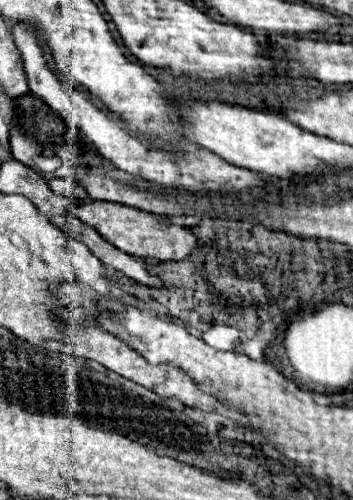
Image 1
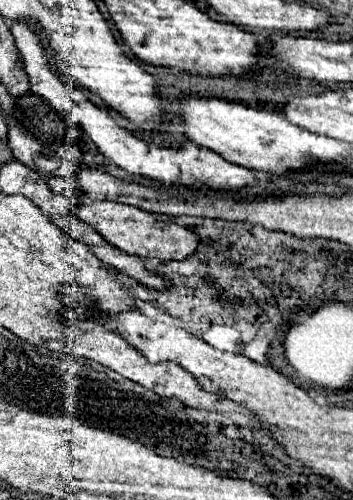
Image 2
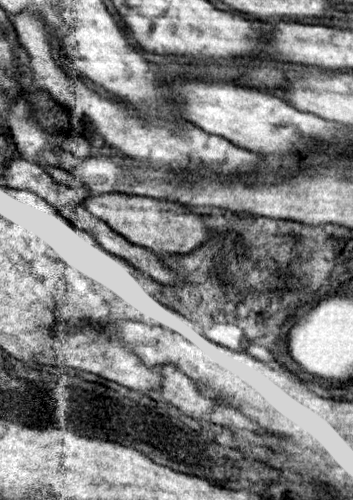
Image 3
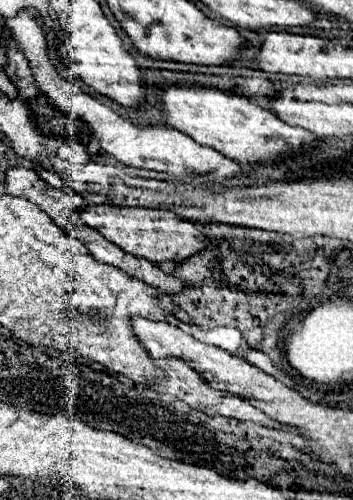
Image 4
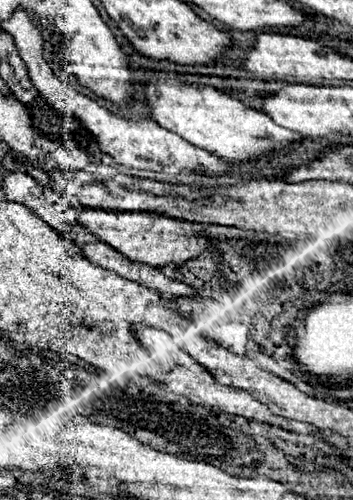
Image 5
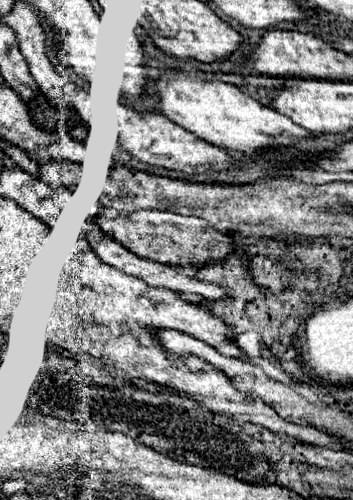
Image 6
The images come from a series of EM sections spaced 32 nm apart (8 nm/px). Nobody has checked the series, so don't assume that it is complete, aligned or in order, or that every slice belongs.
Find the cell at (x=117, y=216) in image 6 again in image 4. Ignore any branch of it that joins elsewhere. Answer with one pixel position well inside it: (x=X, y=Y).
(x=159, y=236)

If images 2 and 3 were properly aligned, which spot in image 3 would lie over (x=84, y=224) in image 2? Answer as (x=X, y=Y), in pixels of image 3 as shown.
(x=91, y=215)

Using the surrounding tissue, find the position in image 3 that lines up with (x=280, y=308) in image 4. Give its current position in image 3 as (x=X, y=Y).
(x=284, y=303)

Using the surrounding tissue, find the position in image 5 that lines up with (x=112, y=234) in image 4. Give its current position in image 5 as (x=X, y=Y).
(x=107, y=237)

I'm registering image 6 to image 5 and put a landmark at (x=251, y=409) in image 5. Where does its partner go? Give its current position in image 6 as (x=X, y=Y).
(x=262, y=416)

